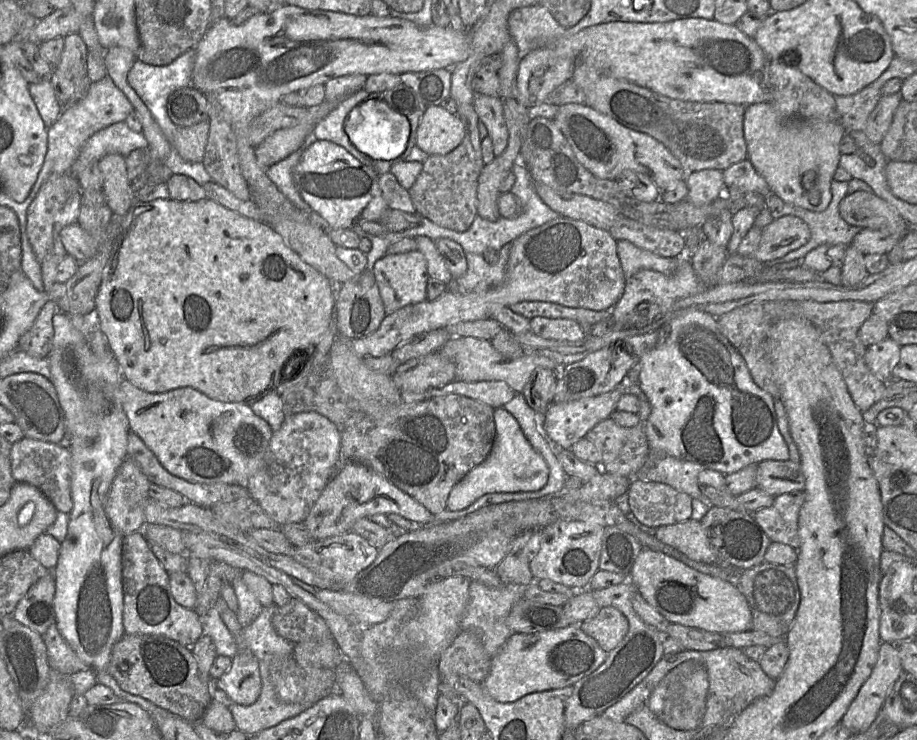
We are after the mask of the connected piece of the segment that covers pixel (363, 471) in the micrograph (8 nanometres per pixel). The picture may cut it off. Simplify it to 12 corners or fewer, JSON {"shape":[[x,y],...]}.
{"shape":[[360,463],[333,475],[303,522],[321,540],[358,519],[435,523],[422,504]]}

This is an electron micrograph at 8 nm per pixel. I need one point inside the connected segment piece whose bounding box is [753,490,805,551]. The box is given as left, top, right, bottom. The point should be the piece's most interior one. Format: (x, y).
(779, 521)

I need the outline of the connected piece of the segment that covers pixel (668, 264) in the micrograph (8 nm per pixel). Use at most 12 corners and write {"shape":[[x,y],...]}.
{"shape":[[617,241],[626,279],[644,269],[671,275],[682,256],[665,258]]}

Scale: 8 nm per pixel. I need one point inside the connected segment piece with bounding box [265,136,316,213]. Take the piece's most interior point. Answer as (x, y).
(280, 173)

